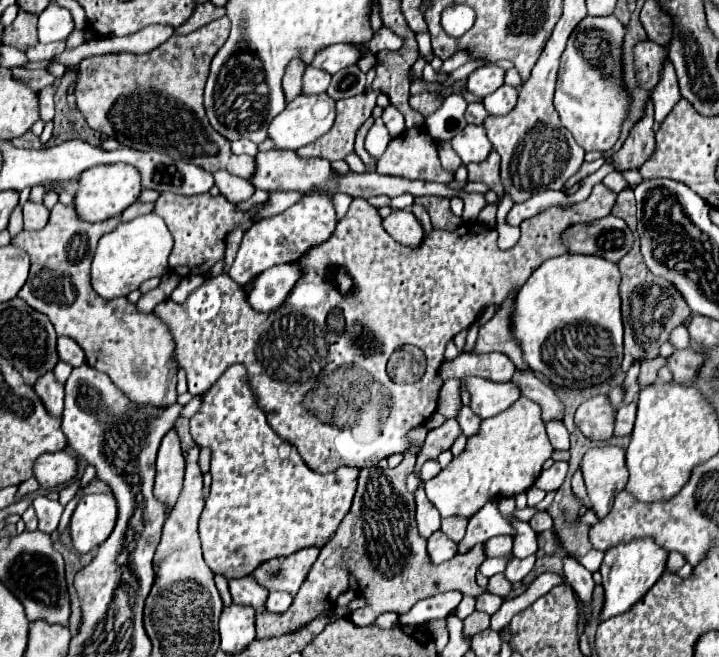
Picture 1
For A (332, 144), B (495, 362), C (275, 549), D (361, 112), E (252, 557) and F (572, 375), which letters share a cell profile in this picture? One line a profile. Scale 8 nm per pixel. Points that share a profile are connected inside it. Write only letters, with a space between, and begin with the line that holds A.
A D
B
C E
F

